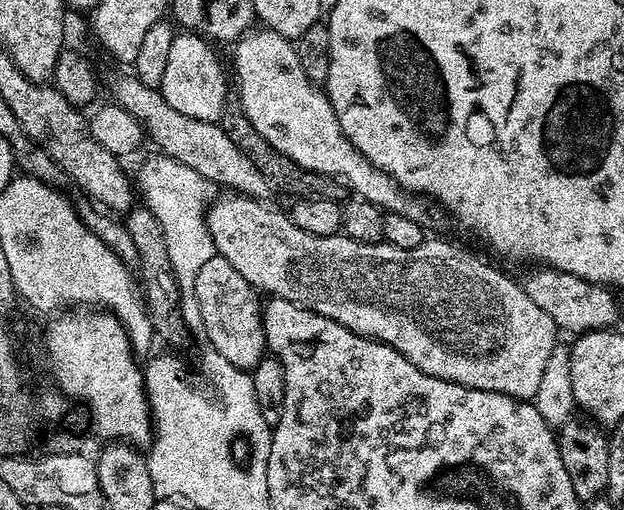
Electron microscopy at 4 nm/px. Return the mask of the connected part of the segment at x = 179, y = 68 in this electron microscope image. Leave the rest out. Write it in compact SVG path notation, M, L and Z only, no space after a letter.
M177 33L170 46L169 60L166 61L159 90L178 113L198 121L217 123L227 109L226 96L230 86L226 84L222 66L212 48L213 45L199 33Z

